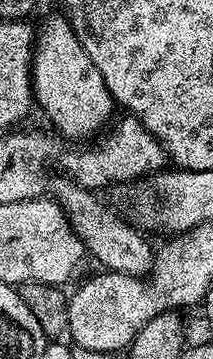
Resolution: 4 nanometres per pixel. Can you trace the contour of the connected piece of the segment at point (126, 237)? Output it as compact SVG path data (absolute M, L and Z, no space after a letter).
M58 180L54 186L53 201L61 206L70 222L70 227L76 232L78 239L85 244L89 257L99 262L99 267L107 271L115 270L121 274L130 274L134 278L142 278L149 275L150 267L154 265L155 251L133 230L133 225L121 230L118 222L106 211L104 203L98 196L92 196L91 191L69 180Z

